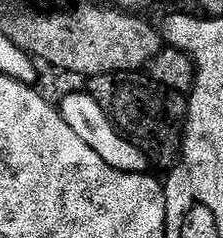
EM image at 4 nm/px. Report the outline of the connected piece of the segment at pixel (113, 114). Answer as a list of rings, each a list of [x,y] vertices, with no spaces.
[[[108,73],[88,78],[87,91],[103,107],[109,122],[135,147],[139,147],[154,166],[169,167],[178,160],[185,140],[186,94],[176,93],[151,79],[128,73]]]

